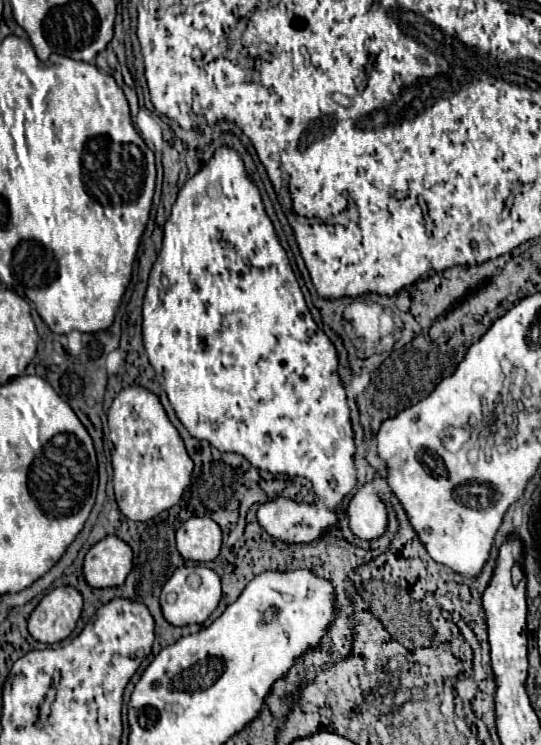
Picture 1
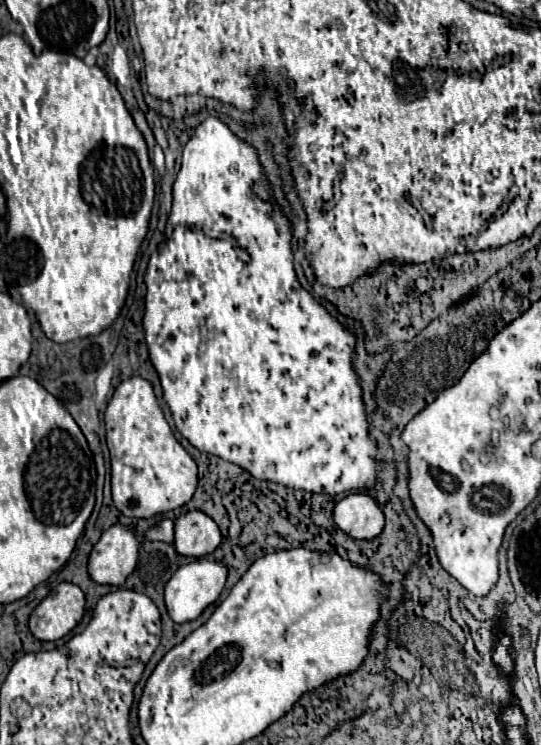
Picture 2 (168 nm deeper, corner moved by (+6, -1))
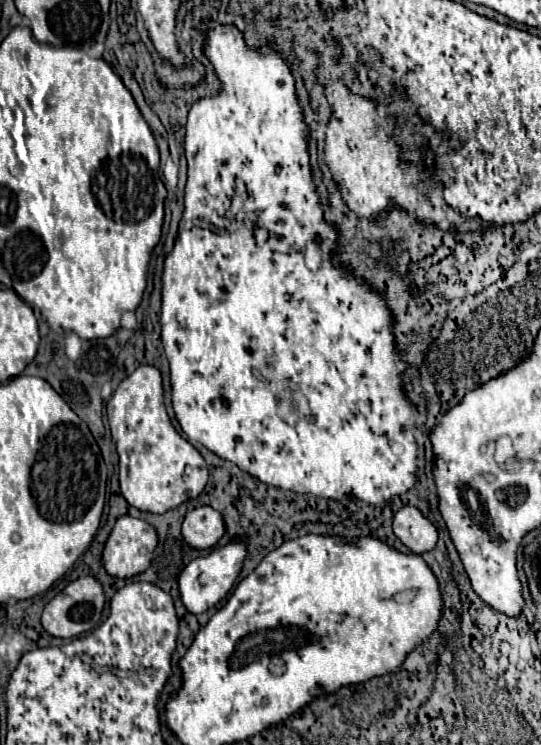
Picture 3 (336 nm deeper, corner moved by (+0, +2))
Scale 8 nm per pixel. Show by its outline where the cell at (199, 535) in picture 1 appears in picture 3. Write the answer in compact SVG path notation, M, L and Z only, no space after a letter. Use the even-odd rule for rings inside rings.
M209 505L197 507L185 515L181 533L187 541L187 545L191 545L195 549L211 549L225 533L223 517L219 511L215 511Z

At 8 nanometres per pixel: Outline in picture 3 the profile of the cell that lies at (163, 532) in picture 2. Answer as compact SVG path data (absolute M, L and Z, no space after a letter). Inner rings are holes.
M129 515L119 517L103 549L105 571L117 579L143 573L153 559L157 541L157 531L147 521Z

